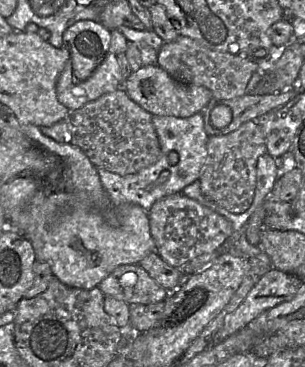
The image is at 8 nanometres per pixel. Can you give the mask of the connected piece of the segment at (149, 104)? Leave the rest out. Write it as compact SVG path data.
M158 65L142 66L130 74L123 86L129 98L152 115L187 118L200 113L213 99L205 87L183 84L173 79Z

